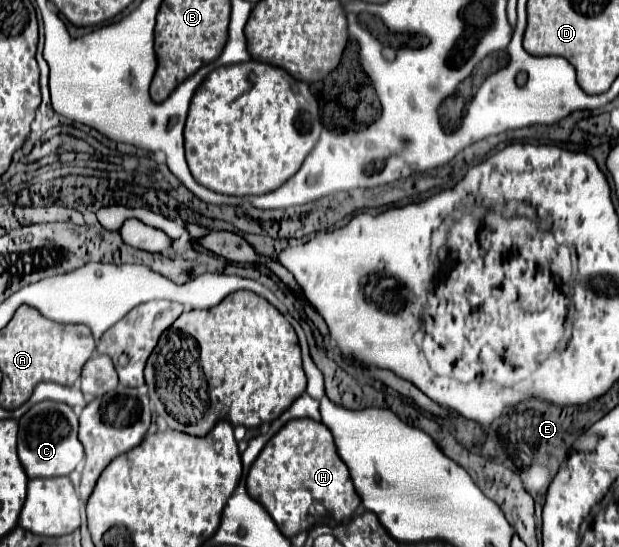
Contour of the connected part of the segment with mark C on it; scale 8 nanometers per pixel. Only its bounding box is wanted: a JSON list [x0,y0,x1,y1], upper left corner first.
[17,401,85,479]

